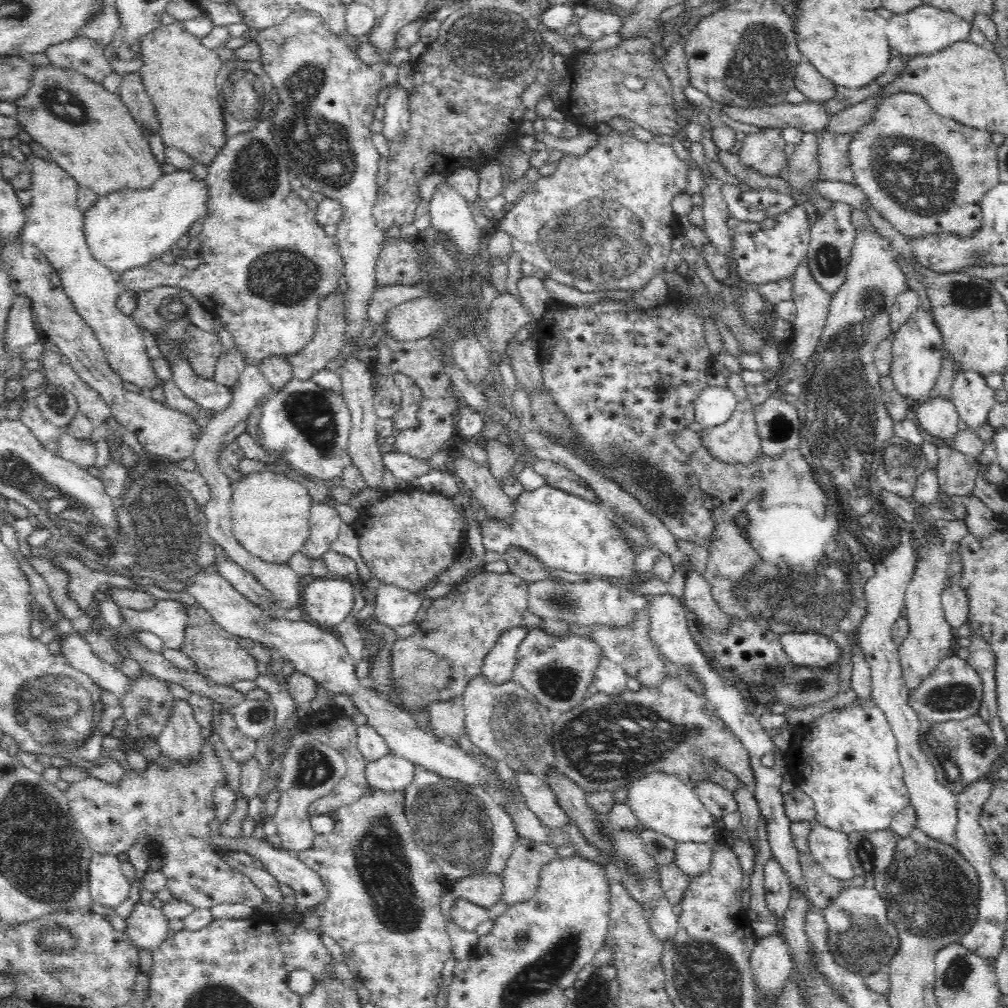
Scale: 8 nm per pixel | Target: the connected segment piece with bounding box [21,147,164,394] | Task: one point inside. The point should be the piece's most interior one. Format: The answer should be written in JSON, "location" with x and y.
{"location":[54,220]}

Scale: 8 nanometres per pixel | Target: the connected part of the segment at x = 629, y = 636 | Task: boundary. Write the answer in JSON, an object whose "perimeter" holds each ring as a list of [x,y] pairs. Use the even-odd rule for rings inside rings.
{"perimeter":[[[644,608],[636,614],[632,628],[608,628],[607,626],[592,626],[592,638],[601,646],[602,654],[617,662],[626,671],[628,677],[636,677],[644,686],[658,686],[662,684],[667,670],[665,662],[649,637],[650,617]]]}

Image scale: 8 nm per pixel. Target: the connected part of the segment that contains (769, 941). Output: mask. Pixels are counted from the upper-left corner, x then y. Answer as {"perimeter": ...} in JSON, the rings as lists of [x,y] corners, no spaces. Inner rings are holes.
{"perimeter":[[[772,933],[758,937],[751,955],[751,966],[762,992],[775,999],[788,975],[795,973],[793,960],[783,936]]]}

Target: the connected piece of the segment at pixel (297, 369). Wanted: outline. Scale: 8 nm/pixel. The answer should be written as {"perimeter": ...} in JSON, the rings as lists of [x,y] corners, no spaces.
{"perimeter":[[[340,287],[336,294],[332,294],[326,298],[324,302],[320,302],[320,312],[318,312],[318,330],[312,342],[300,351],[298,354],[292,355],[288,361],[292,365],[293,378],[298,380],[312,380],[320,370],[328,366],[328,362],[340,354],[343,338],[345,335],[345,320],[342,316],[342,295]]]}

